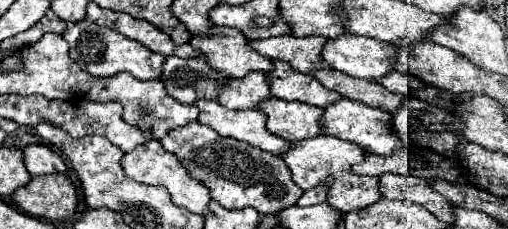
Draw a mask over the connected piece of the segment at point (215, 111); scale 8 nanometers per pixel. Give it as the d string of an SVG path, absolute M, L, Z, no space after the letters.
M202 101L196 103L196 107L200 109L198 121L212 127L222 137L246 141L274 155L286 153L292 145L266 129L266 115L262 111L232 111L222 107L218 101Z

